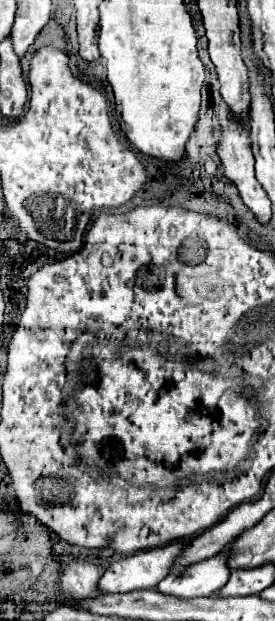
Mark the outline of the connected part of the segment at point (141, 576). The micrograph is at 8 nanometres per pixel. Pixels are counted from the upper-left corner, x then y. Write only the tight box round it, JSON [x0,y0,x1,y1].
[98,542,186,594]

